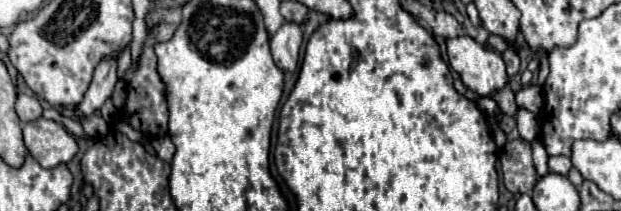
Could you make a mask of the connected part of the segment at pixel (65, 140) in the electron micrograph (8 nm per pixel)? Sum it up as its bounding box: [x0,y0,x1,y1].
[23,117,77,169]

